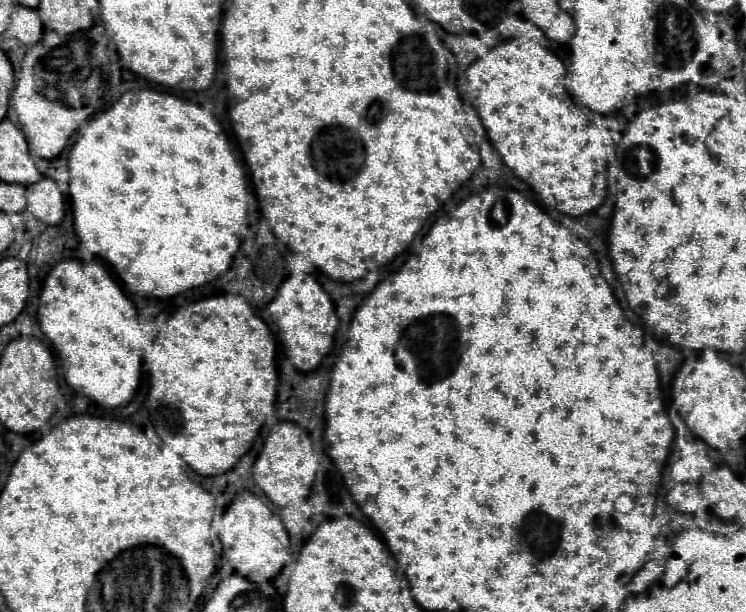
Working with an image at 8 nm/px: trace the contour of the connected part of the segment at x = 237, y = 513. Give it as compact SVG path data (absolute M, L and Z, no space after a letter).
M243 491L233 499L233 503L223 511L221 519L215 519L213 531L223 543L227 563L239 575L257 585L273 579L291 559L285 523L269 509L261 497L251 491Z

